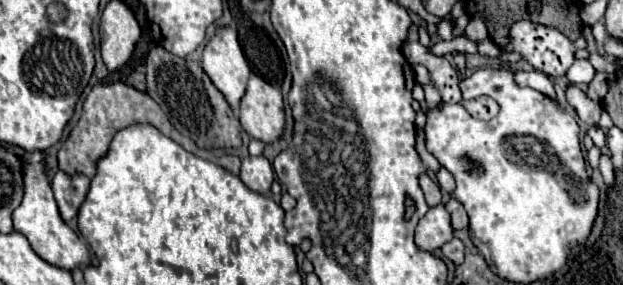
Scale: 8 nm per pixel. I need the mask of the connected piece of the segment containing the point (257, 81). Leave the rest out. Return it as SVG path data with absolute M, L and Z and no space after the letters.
M252 74L238 106L242 128L260 142L274 142L284 130L284 102L280 88Z

